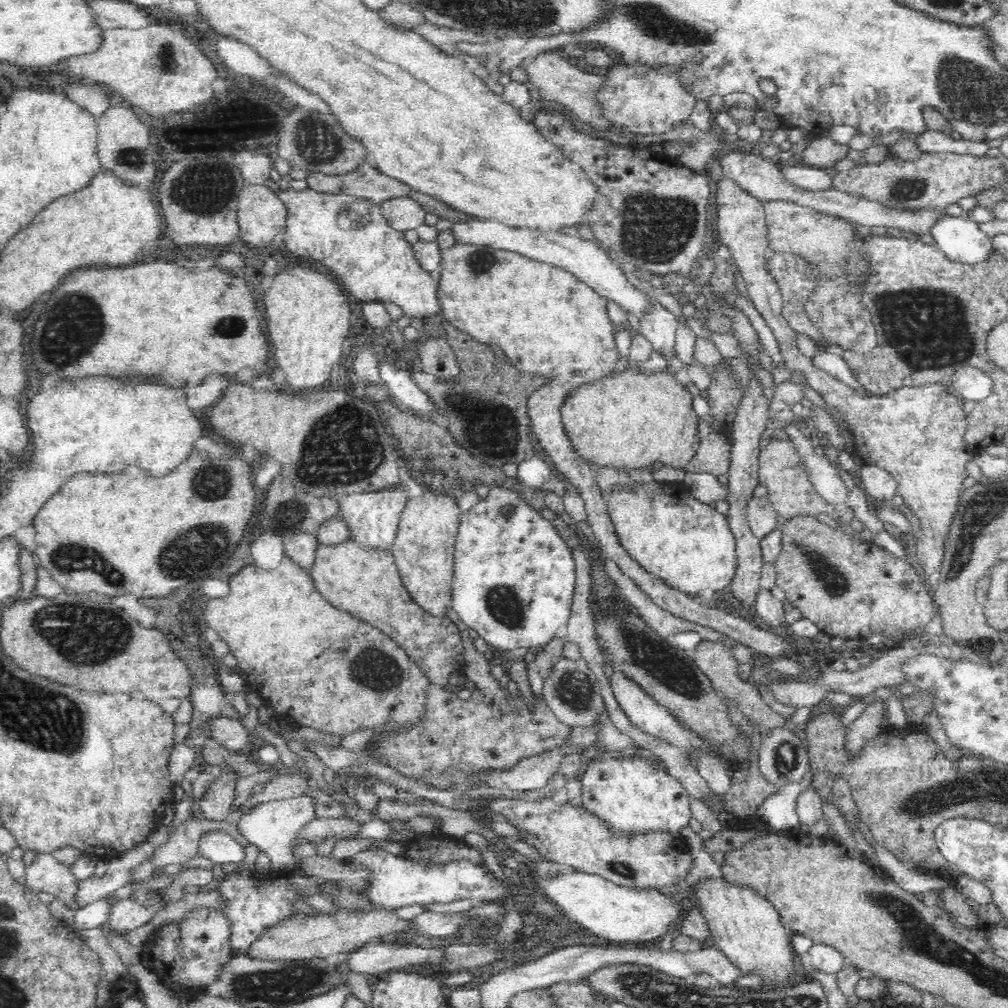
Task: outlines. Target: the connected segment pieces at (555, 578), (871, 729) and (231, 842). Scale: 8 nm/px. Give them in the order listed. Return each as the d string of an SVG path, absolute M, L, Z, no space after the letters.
M491 488L461 518L454 544L451 607L465 626L475 630L492 649L520 654L532 647L546 646L571 615L577 579L573 554L574 550L548 521L547 514L532 507L513 489Z
M875 698L875 703L864 710L864 713L851 725L846 733L846 751L851 758L860 753L866 742L879 734L886 716L886 702Z
M208 832L198 838L198 855L216 864L238 864L245 857L244 847L224 832Z

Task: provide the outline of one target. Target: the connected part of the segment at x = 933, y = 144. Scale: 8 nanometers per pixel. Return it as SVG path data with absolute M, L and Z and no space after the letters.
M927 129L922 134L915 136L915 139L921 152L968 152L980 156L989 149L988 142L966 140L954 133L946 134L938 130Z

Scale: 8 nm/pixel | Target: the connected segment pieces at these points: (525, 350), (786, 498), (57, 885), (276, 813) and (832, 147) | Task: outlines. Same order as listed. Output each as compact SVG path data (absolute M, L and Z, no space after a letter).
M455 243L441 250L441 277L437 290L442 305L441 317L460 332L488 346L495 345L506 353L509 364L522 371L540 375L548 381L536 388L527 401L531 429L539 446L585 500L587 520L598 538L598 551L614 561L624 575L631 578L654 604L702 626L708 626L731 637L767 658L788 656L812 657L826 665L834 657L826 646L816 642L814 650L792 644L788 635L780 636L774 630L763 630L748 622L748 617L726 613L716 605L700 605L687 592L672 588L659 576L648 572L634 560L621 545L614 523L607 511L608 495L602 493L592 477L592 466L574 446L566 432L561 408L569 394L580 384L588 384L610 375L618 360L613 322L607 311L607 298L584 284L562 268L536 262L530 258L488 246Z
M772 433L769 435L769 443L760 450L758 456L758 477L759 484L768 488L767 497L781 521L790 520L790 517L798 514L815 516L825 514L842 524L850 523L854 518L852 508L846 503L830 504L818 494L810 483L804 459L794 448L792 441L777 439Z
M36 854L35 861L26 867L24 880L30 890L54 894L66 906L76 909L82 881L78 881L69 867L56 860L54 855Z
M302 794L298 798L288 798L288 800L256 803L248 813L241 816L237 826L238 831L250 844L262 850L270 858L270 870L284 872L286 876L291 876L297 872L298 866L290 845L293 844L294 838L304 829L304 826L316 818L315 796Z
M818 136L810 140L803 151L802 164L820 169L834 167L836 162L848 156L850 146L834 142L830 137Z

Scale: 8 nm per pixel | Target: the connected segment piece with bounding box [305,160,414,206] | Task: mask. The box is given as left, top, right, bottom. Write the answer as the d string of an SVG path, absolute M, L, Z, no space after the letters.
M364 160L358 168L343 174L312 172L305 178L308 188L334 195L358 196L382 205L383 201L410 196L414 190L410 185L382 174L371 160Z

